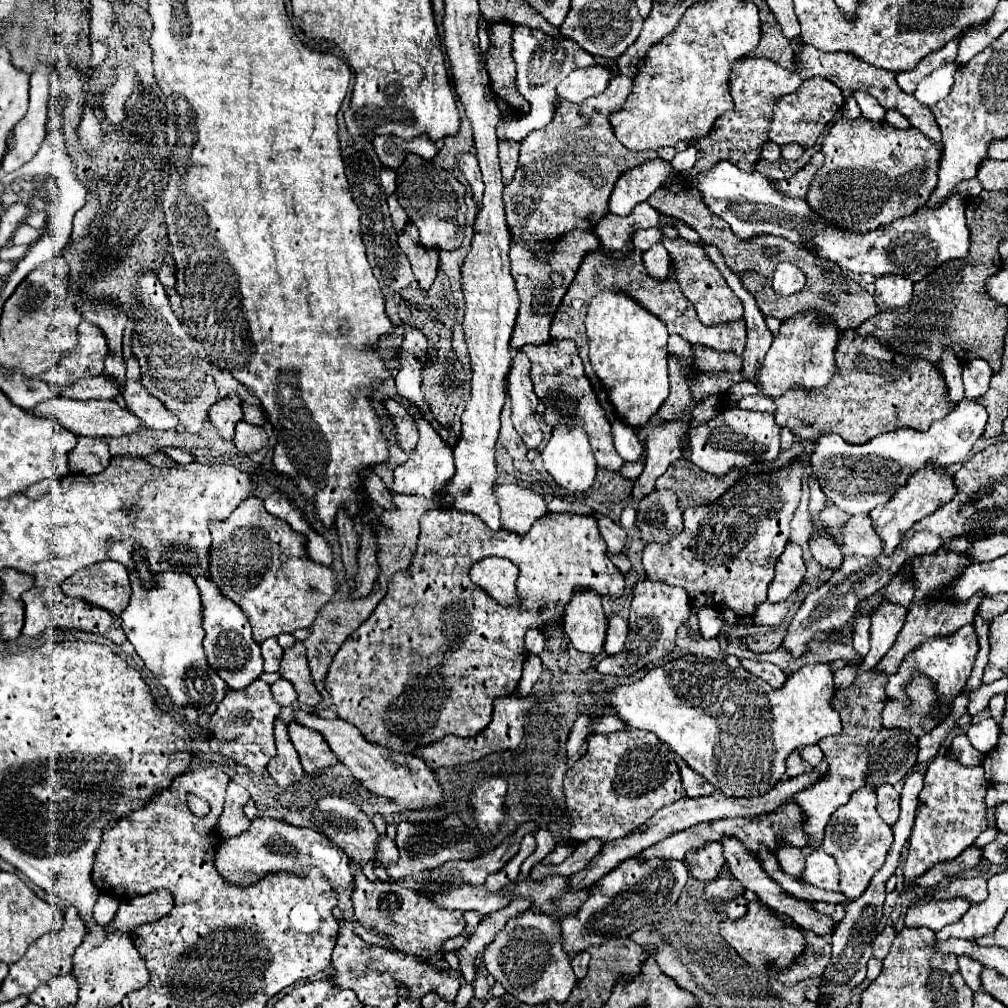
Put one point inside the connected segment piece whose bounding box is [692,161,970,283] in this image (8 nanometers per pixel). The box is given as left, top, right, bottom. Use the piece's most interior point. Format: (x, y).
(746, 201)

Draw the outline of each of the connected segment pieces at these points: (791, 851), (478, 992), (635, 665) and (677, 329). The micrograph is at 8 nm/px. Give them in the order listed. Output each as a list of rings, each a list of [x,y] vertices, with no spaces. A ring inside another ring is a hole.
[[[780,847],[776,853],[776,859],[778,859],[778,865],[784,873],[798,877],[798,871],[802,871],[802,863],[806,857],[796,847]]]
[[[478,973],[476,981],[474,981],[474,999],[480,999],[480,1001],[486,1001],[488,999],[488,991],[490,991],[490,985],[486,981],[486,975]]]
[[[642,579],[640,585],[632,591],[632,607],[630,607],[630,631],[624,649],[618,655],[608,655],[598,663],[598,673],[614,675],[614,677],[630,677],[636,671],[644,669],[648,663],[660,661],[670,655],[676,641],[676,629],[686,623],[686,615],[690,615],[688,597],[682,587],[670,587],[666,583],[652,583]]]
[[[594,251],[590,255],[586,255],[586,259],[582,261],[582,267],[578,269],[578,275],[574,277],[572,285],[568,287],[556,315],[554,315],[554,321],[552,321],[552,327],[550,327],[550,335],[552,339],[572,339],[576,345],[578,345],[578,351],[580,351],[580,359],[586,367],[586,377],[590,379],[594,391],[596,391],[596,397],[602,405],[602,409],[606,411],[606,417],[608,421],[616,421],[616,415],[614,415],[614,407],[608,403],[608,397],[606,397],[606,391],[602,387],[602,383],[596,379],[594,375],[594,369],[590,367],[590,361],[588,361],[588,339],[586,339],[586,331],[584,331],[584,317],[586,317],[586,307],[590,305],[588,299],[594,299],[594,295],[602,289],[616,289],[616,291],[622,291],[626,295],[630,295],[638,305],[646,307],[646,311],[650,311],[652,315],[656,315],[660,321],[666,323],[666,329],[670,335],[680,335],[684,337],[686,341],[690,341],[692,345],[704,345],[704,347],[710,347],[710,349],[716,349],[716,351],[732,351],[732,353],[742,353],[744,351],[744,345],[746,345],[746,323],[742,319],[736,321],[730,321],[730,323],[722,323],[722,325],[706,326],[696,315],[692,303],[682,295],[676,279],[674,279],[674,267],[670,269],[670,277],[666,283],[654,283],[654,279],[648,277],[644,265],[642,265],[642,251],[634,251],[632,255],[626,255],[622,259],[612,259],[608,255],[600,255],[600,251]]]

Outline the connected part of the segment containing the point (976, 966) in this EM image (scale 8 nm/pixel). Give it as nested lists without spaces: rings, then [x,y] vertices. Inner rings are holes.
[[[964,955],[958,957],[958,967],[960,967],[960,975],[964,977],[966,985],[972,989],[972,991],[978,991],[980,989],[980,971],[982,971],[982,965],[980,963],[974,963],[974,959],[966,959]]]

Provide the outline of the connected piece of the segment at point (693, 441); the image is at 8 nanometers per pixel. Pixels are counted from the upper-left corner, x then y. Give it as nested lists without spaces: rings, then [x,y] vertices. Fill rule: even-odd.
[[[728,409],[708,423],[692,429],[686,447],[686,459],[710,475],[726,475],[734,469],[744,469],[752,463],[772,463],[780,453],[780,425],[770,413],[756,413],[746,409]]]

